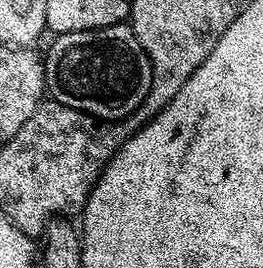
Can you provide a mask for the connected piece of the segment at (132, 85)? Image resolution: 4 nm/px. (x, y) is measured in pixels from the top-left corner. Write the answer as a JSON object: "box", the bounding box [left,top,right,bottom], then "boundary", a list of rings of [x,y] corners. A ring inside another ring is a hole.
{"box":[42,23,152,121],"boundary":[[[125,23],[123,25],[111,25],[110,27],[102,27],[94,31],[74,31],[73,33],[62,33],[55,38],[56,41],[48,49],[48,54],[43,54],[42,60],[44,63],[44,87],[47,96],[51,100],[62,103],[66,107],[74,107],[83,113],[89,113],[91,117],[98,117],[102,121],[118,121],[125,117],[129,117],[134,110],[136,110],[142,103],[142,99],[146,99],[146,95],[152,86],[152,68],[148,62],[147,55],[142,51],[142,47],[138,43],[138,39],[132,33],[131,24]]]}

